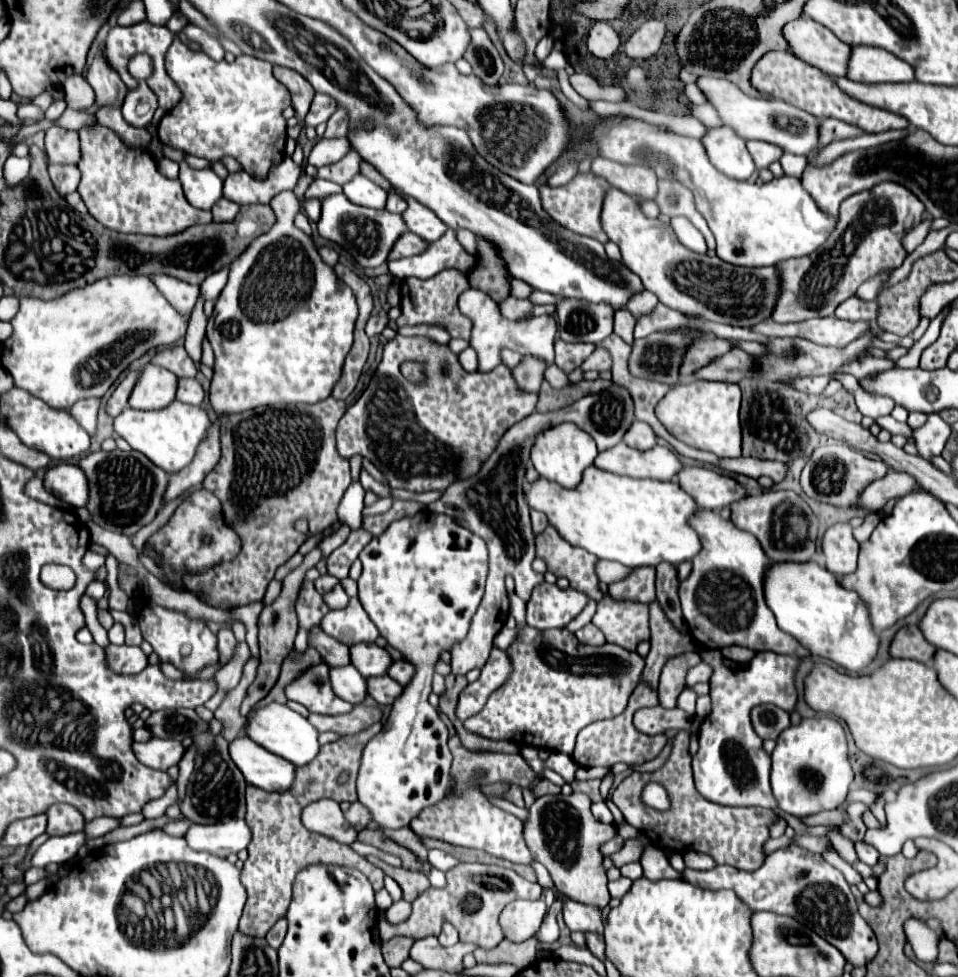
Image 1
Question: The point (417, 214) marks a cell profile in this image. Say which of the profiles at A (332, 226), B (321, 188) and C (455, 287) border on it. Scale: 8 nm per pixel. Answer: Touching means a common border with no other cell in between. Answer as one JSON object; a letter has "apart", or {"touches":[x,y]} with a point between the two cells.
{"A":{"touches":[404,222]},"B":"apart","C":"apart"}

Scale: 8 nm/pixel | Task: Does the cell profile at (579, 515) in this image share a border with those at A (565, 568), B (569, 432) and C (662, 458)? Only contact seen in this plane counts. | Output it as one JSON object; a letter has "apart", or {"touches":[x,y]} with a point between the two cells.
{"A":{"touches":[571,543]},"B":{"touches":[561,485]},"C":{"touches":[633,477]}}

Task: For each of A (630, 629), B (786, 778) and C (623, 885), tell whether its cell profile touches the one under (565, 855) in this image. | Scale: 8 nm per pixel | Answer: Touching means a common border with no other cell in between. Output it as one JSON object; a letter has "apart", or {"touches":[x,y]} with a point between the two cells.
{"A":"apart","B":"apart","C":{"touches":[608,890]}}

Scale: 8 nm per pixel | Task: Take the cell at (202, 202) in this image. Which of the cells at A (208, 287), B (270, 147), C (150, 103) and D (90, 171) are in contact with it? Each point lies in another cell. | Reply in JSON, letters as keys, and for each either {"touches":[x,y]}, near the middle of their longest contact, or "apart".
{"A":"apart","B":{"touches":[174,147]},"C":"apart","D":{"touches":[182,189]}}

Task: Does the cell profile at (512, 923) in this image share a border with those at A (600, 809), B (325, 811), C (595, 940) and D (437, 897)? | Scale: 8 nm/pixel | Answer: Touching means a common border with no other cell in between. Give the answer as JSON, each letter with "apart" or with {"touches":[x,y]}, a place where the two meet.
{"A":"apart","B":"apart","C":"apart","D":{"touches":[504,908]}}

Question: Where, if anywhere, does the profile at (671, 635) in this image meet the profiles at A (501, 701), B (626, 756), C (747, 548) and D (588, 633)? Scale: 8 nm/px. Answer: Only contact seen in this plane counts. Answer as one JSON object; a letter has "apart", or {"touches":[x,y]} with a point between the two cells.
{"A":{"touches":[642,670]},"B":{"touches":[648,686]},"C":{"touches":[694,639]},"D":"apart"}

